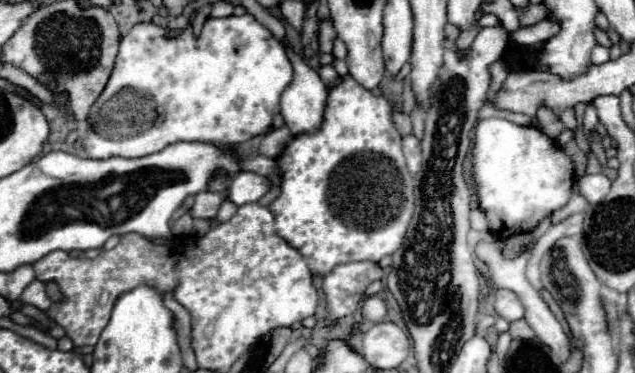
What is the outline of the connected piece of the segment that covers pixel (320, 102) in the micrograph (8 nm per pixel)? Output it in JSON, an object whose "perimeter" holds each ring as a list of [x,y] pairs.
{"perimeter":[[[286,49],[294,67],[294,79],[282,93],[282,117],[292,135],[312,133],[320,127],[328,87],[322,83],[318,73],[310,69],[300,55]]]}

